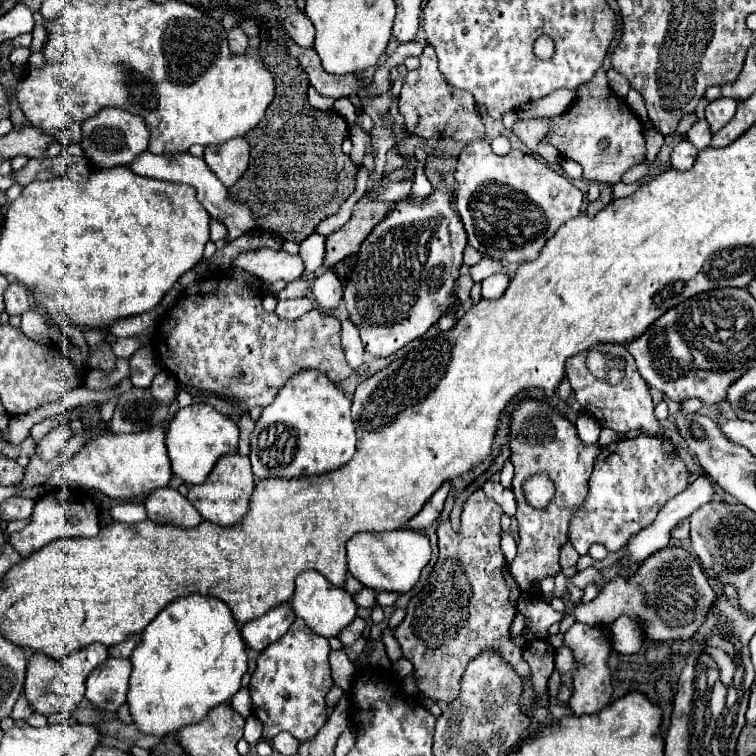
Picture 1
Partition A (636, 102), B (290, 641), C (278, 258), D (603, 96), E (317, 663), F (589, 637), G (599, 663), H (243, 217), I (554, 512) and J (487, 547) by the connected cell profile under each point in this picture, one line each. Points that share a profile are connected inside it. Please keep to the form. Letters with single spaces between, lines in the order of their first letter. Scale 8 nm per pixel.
A
B E
C
D
F G
H
I
J

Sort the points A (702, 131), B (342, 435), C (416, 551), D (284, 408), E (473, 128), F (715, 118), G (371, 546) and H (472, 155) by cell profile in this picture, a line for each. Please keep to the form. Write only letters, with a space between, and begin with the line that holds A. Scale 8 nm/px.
A
B D
C G
E
F
H

